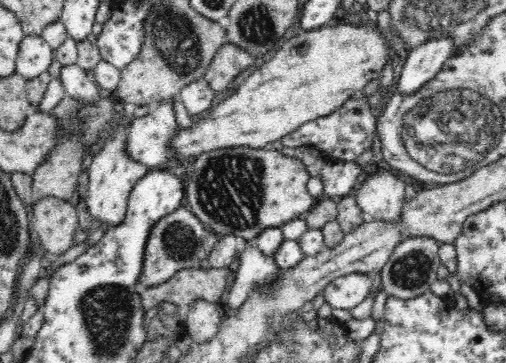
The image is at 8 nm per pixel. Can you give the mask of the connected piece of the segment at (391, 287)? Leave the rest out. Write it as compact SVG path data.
M408 238L398 244L384 268L381 270L382 288L388 295L401 299L414 298L430 289L436 278L436 269L441 264L439 255L440 244L431 238Z

